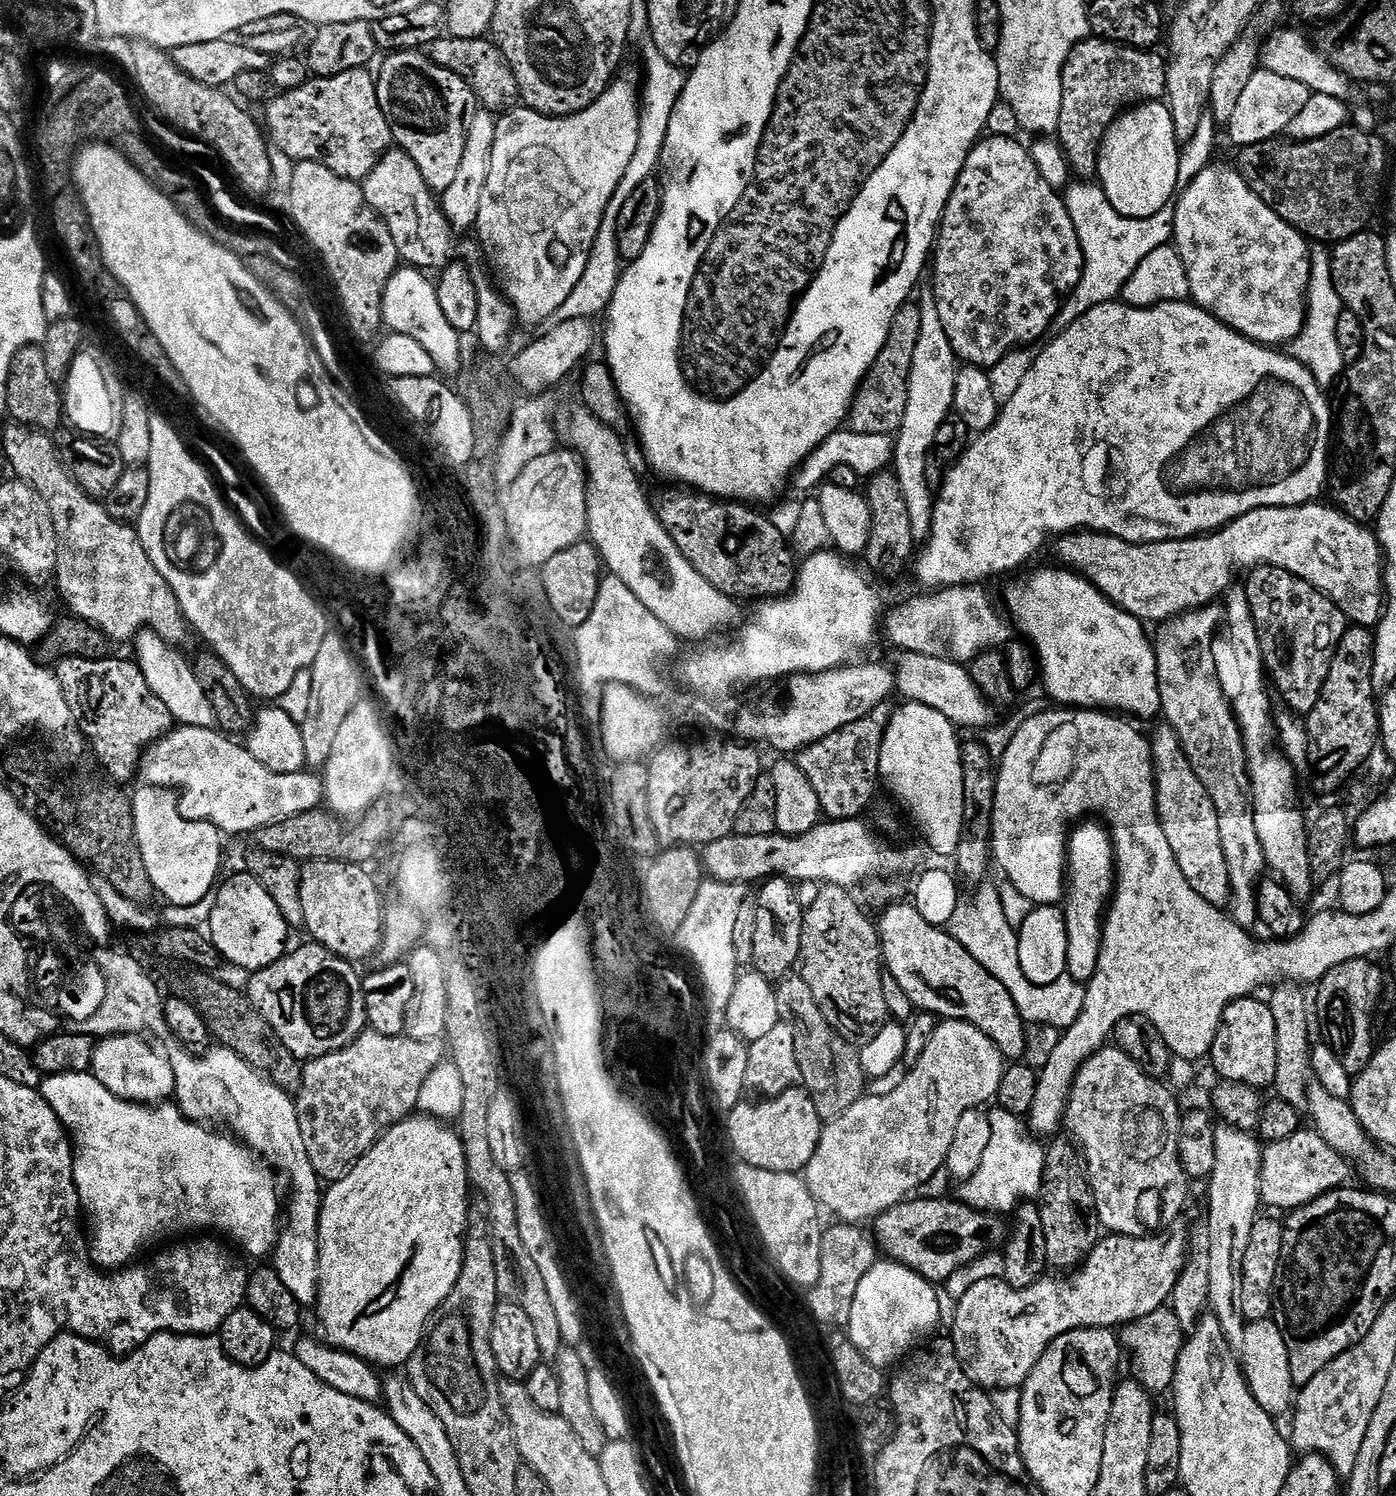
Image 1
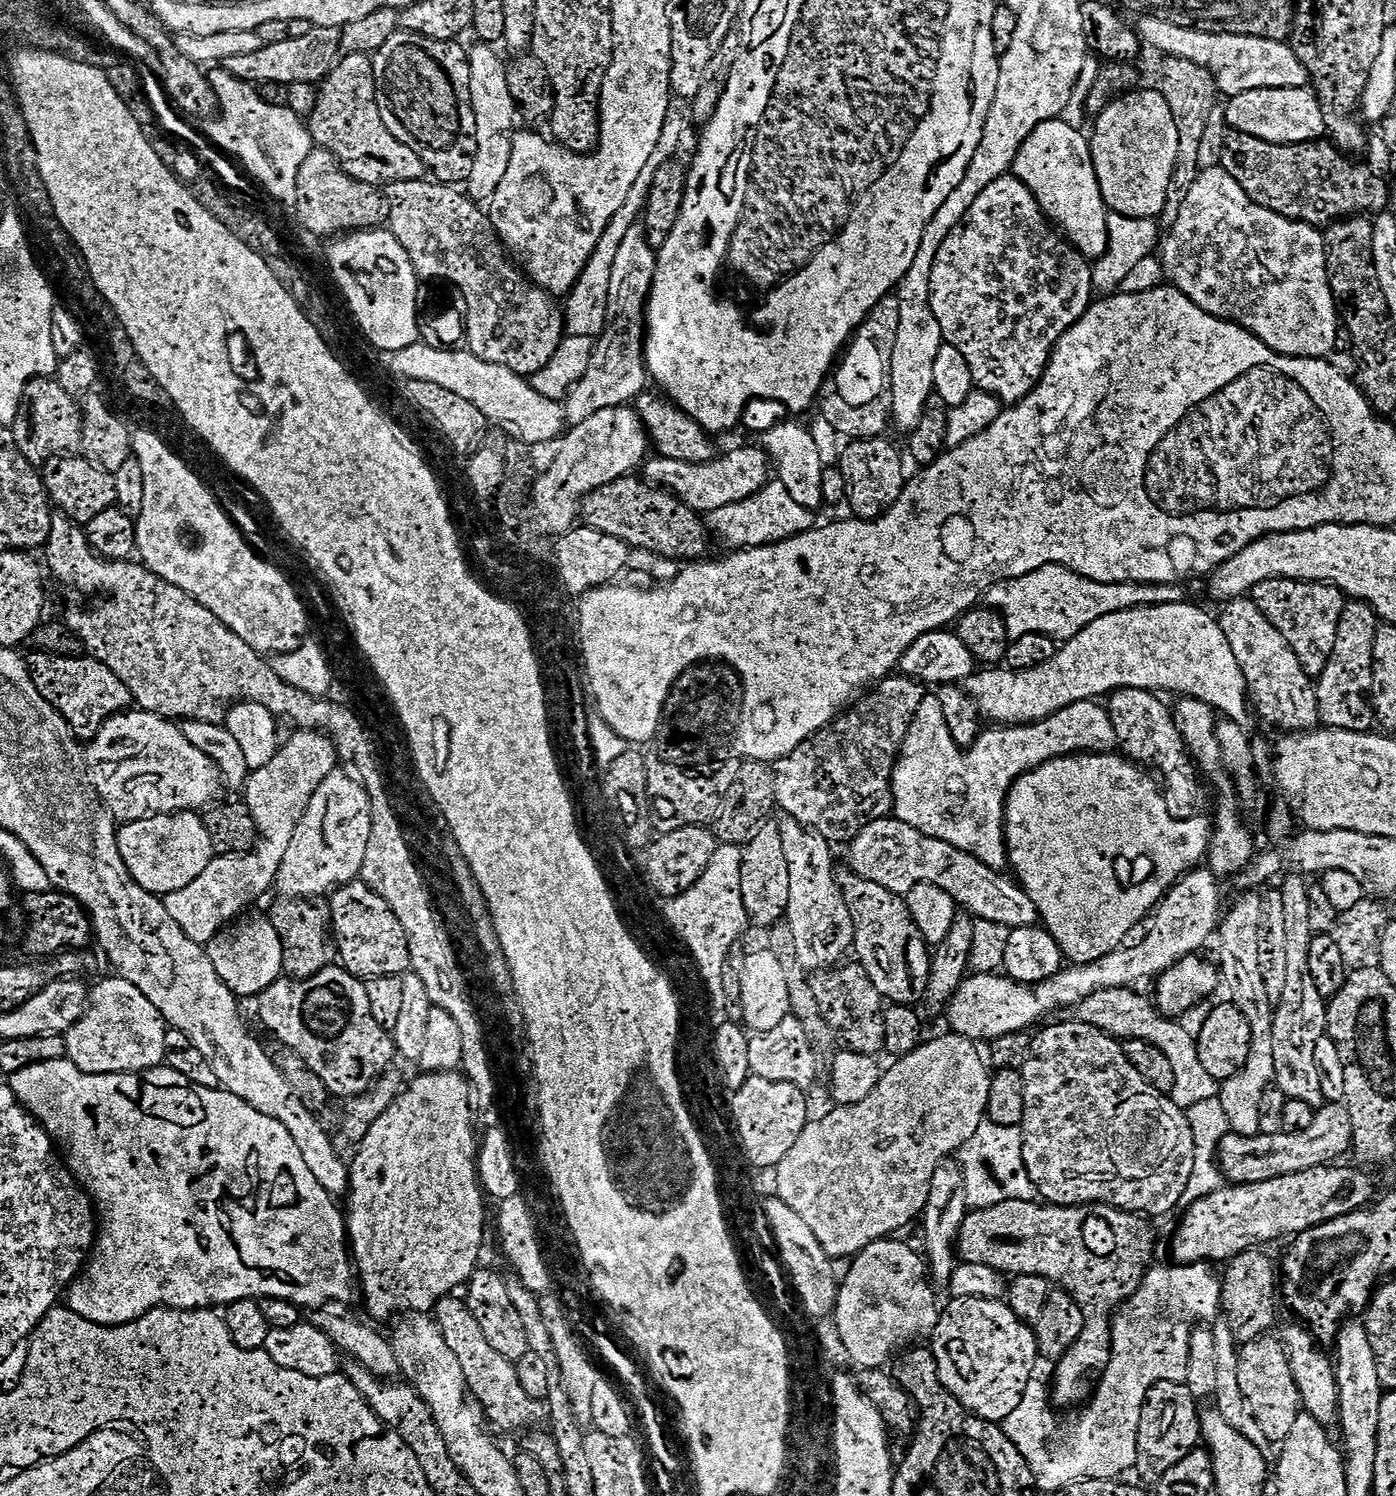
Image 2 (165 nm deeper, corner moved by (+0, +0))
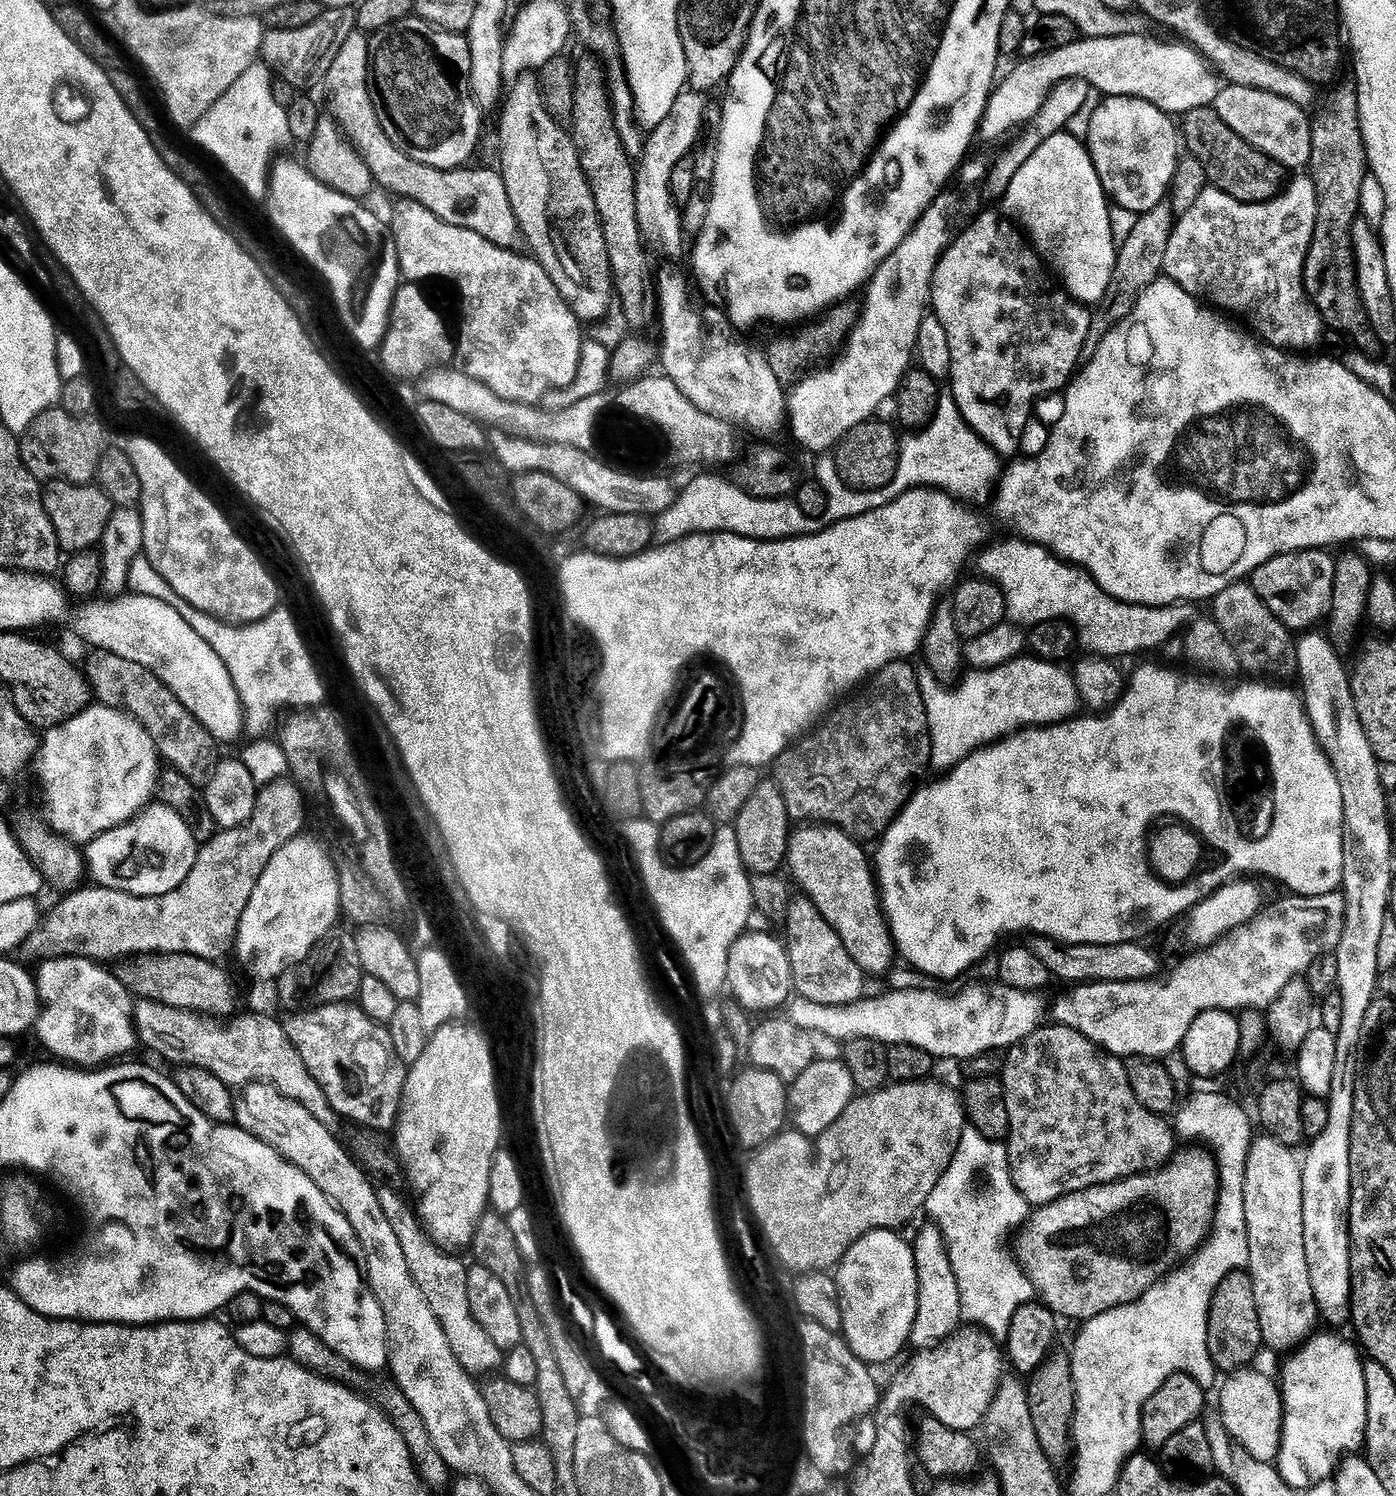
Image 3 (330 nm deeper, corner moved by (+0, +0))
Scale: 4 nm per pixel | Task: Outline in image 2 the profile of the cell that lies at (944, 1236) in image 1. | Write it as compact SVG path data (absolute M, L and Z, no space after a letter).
M1035 1199L1011 1200L998 1202L998 1206L977 1208L967 1214L969 1216L958 1224L958 1256L963 1263L978 1263L1003 1274L1040 1276L1049 1285L1059 1286L1067 1292L1088 1318L1104 1318L1111 1308L1119 1309L1144 1283L1153 1263L1152 1228L1148 1225L1151 1223L1137 1213L1123 1212L1108 1204L1057 1206Z

